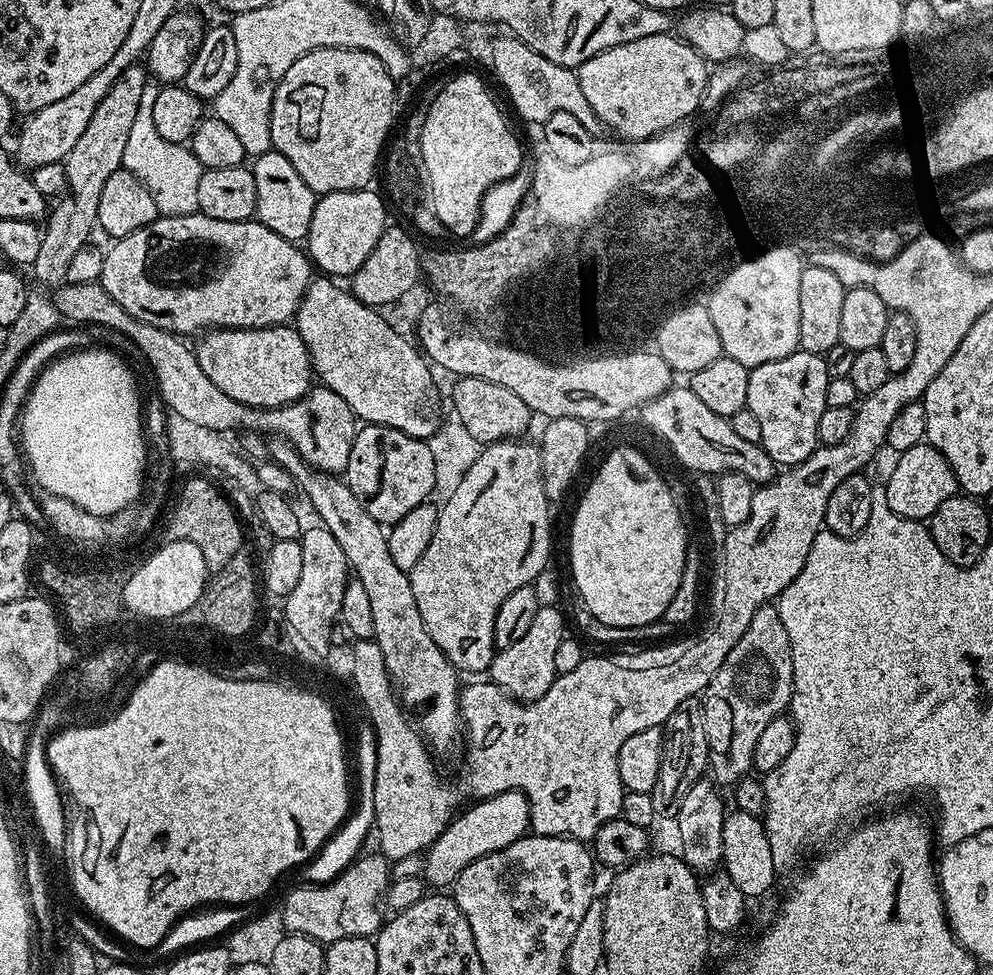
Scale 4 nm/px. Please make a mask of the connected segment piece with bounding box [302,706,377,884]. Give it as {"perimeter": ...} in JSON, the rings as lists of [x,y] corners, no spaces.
{"perimeter":[[[361,707],[348,709],[342,718],[348,721],[351,734],[356,737],[356,752],[354,754],[354,776],[358,778],[358,806],[354,808],[354,813],[349,815],[345,821],[333,832],[327,843],[320,848],[316,855],[303,867],[302,873],[310,884],[328,883],[336,876],[340,875],[359,857],[363,851],[362,846],[371,835],[376,820],[374,810],[374,780],[377,777],[377,742],[376,732],[373,730],[372,722],[368,719],[367,713]]]}

